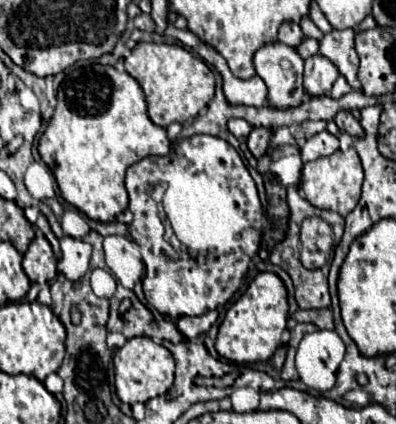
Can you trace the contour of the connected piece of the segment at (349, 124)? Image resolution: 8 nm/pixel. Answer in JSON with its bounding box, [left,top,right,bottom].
[335,111,363,137]

